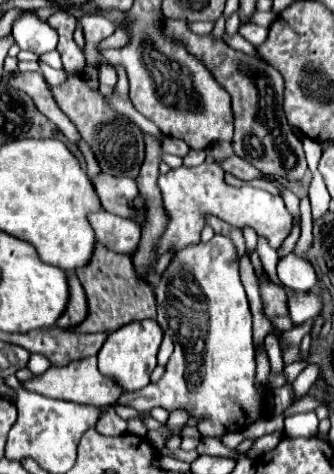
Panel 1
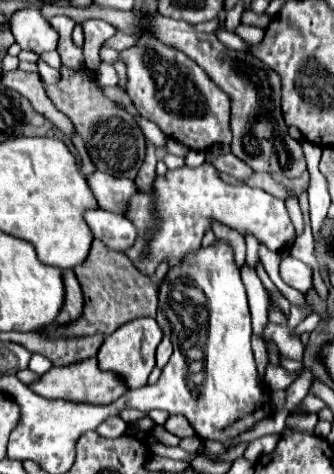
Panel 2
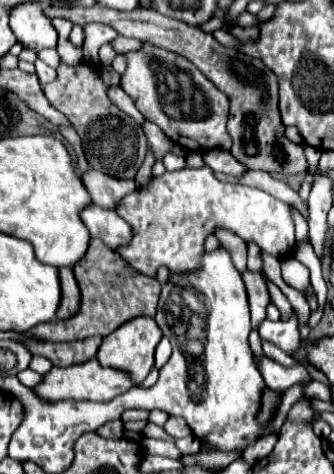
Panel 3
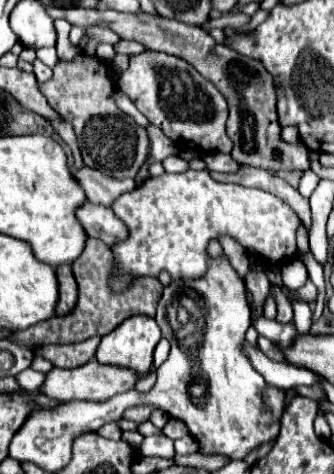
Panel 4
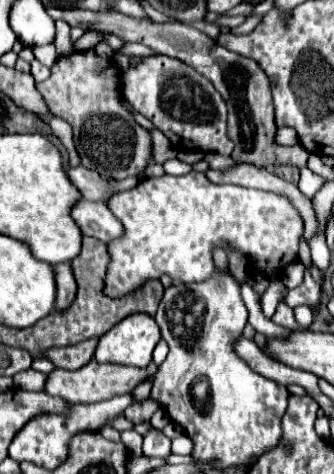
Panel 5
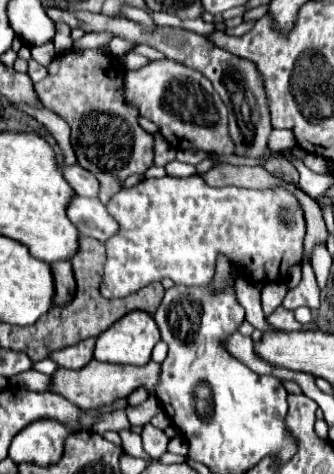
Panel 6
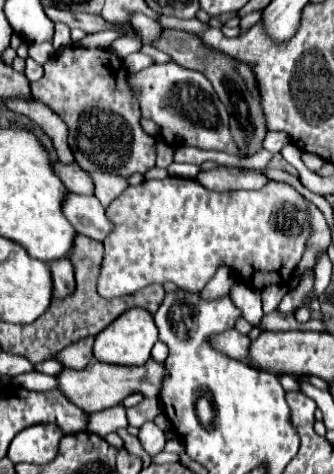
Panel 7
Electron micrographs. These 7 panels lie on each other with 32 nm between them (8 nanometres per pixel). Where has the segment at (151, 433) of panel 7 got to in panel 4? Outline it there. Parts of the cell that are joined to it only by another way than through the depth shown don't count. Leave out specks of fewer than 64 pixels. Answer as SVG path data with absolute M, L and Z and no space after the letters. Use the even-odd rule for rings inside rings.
M154 434L154 436L146 436L142 442L142 454L144 456L162 456L162 458L172 458L174 456L174 446L172 440L162 436L162 434Z

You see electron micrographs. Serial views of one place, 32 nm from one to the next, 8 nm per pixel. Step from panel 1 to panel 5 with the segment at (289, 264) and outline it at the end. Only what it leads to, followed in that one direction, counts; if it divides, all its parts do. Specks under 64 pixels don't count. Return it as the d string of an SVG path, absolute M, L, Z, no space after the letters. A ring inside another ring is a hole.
M296 262L284 270L282 282L286 284L286 288L296 288L302 284L302 278L304 278L304 266L302 266L302 262Z

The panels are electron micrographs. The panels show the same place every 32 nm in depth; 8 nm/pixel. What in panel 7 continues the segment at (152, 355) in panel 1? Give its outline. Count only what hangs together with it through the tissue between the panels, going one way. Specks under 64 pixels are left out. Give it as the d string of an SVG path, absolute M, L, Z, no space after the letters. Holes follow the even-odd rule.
M130 308L128 312L122 312L120 318L110 322L94 342L94 358L98 362L110 362L110 364L132 364L140 366L148 360L152 346L156 344L156 326L152 320L152 314L144 308Z

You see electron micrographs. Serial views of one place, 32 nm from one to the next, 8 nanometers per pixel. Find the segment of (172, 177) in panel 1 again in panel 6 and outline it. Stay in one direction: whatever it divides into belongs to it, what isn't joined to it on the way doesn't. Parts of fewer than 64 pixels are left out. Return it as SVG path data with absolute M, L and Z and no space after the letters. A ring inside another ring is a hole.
M198 174L190 178L150 178L138 186L118 192L108 204L110 216L118 222L118 232L106 240L106 264L100 282L100 294L104 298L124 298L138 292L146 284L162 282L170 278L182 286L204 286L212 280L216 258L224 254L230 264L240 266L244 278L250 284L284 282L288 270L300 264L302 244L306 236L306 220L298 198L282 188L246 190L246 188L210 188Z

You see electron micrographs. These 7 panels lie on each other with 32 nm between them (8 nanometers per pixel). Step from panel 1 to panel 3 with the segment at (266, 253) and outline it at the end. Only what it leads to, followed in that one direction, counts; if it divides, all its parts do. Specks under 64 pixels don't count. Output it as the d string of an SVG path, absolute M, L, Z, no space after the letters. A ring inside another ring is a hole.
M262 252L262 262L264 262L264 274L266 274L266 278L280 288L284 284L282 276L280 276L280 258Z

